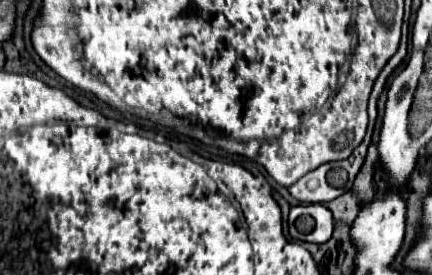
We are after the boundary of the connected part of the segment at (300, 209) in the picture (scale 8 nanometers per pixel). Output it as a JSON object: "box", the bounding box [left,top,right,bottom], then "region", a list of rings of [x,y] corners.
{"box":[288,205,334,243],"region":[[[296,205],[290,209],[288,231],[296,241],[326,243],[334,233],[334,219],[324,205]]]}

